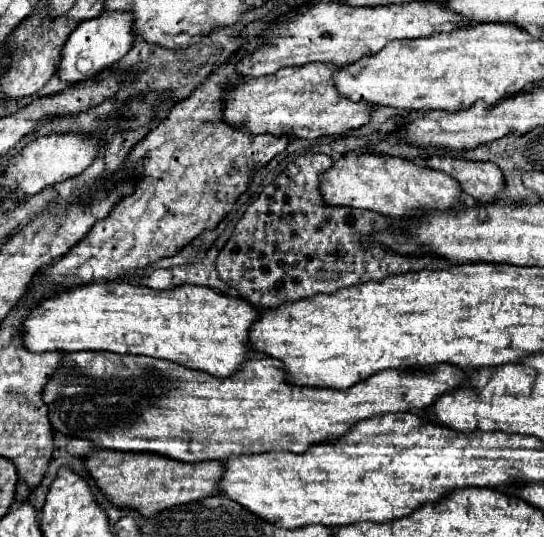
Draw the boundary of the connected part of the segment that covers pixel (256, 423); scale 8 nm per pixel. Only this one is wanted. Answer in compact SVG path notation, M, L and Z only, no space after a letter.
M98 351L66 353L58 369L42 389L42 401L48 407L48 417L54 431L84 437L94 441L96 447L114 449L124 453L156 453L176 461L196 463L206 459L224 461L234 455L250 455L264 451L292 451L304 453L310 445L322 443L344 435L354 423L386 413L398 411L424 411L440 395L452 391L466 381L466 373L454 365L434 365L430 369L386 369L352 385L350 389L318 389L298 387L286 383L286 373L280 361L272 357L254 357L242 373L234 377L210 377L194 369L184 369L178 363L144 357L144 355L118 355Z

